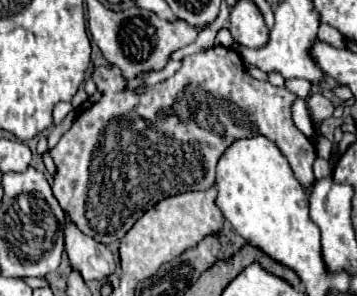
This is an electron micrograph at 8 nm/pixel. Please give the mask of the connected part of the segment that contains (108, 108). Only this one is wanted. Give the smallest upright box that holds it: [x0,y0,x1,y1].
[51,46,317,245]

